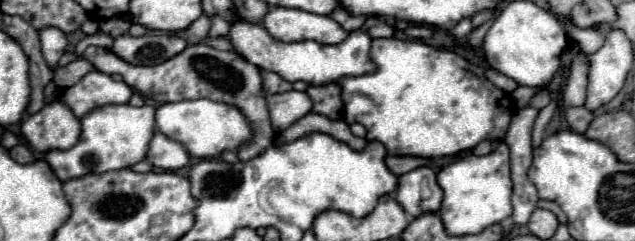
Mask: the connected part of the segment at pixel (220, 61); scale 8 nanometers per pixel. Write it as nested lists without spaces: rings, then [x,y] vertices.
[[[206,43],[198,45],[188,45],[178,57],[172,57],[170,61],[158,63],[158,65],[130,65],[122,61],[118,55],[114,55],[110,49],[104,47],[88,47],[82,55],[88,59],[98,71],[108,73],[108,75],[122,75],[122,79],[142,93],[144,97],[152,97],[156,103],[170,103],[170,101],[184,101],[184,99],[212,99],[220,103],[228,103],[238,107],[250,121],[254,129],[254,137],[250,143],[242,145],[238,151],[238,157],[242,161],[250,161],[264,153],[272,141],[274,141],[274,131],[270,127],[268,111],[266,111],[266,101],[264,93],[260,93],[262,87],[262,77],[260,69],[256,65],[250,65],[244,57],[232,51],[218,51]]]

